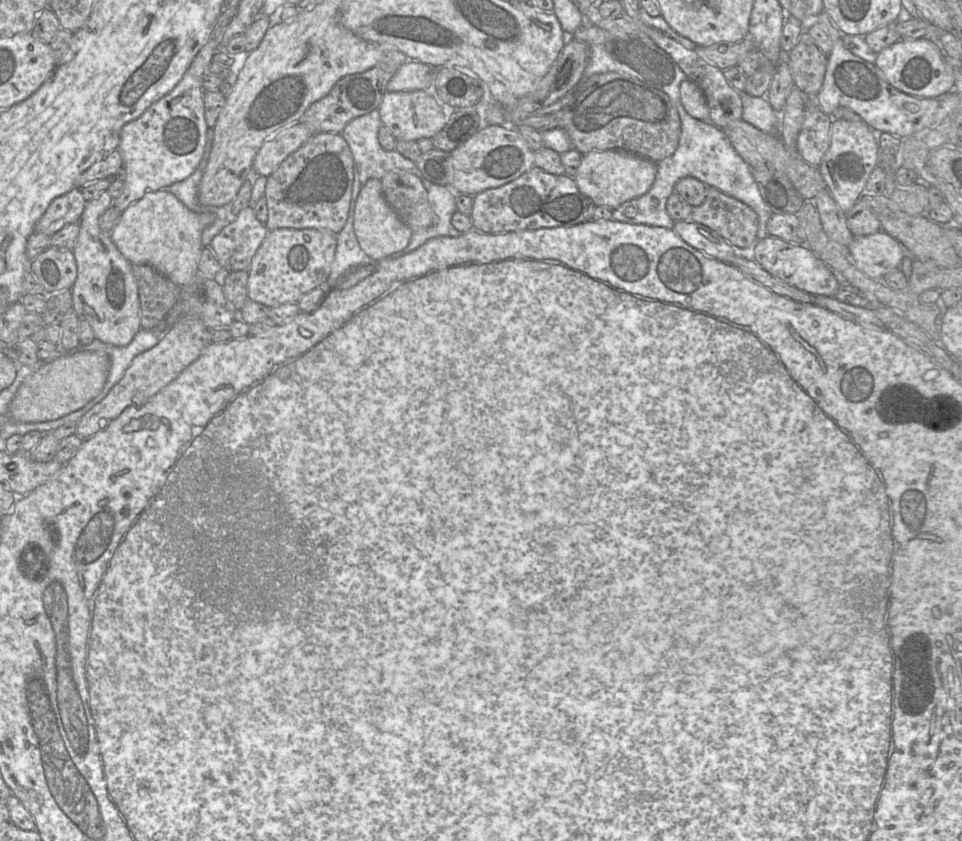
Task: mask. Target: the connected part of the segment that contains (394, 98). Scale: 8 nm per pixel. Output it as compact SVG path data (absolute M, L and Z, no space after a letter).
M424 90L411 92L386 92L378 107L381 122L396 140L417 141L431 138L446 124L442 107L436 99Z

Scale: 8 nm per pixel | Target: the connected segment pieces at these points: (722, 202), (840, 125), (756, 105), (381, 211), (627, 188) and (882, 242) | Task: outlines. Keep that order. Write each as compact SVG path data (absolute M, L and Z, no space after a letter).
M707 186L706 197L699 206L689 205L674 191L667 199L666 211L674 221L700 223L710 228L737 248L753 249L758 240L759 217L757 213L745 203L715 187Z
M833 120L829 147L818 168L826 189L842 211L846 213L860 199L869 175L877 165L878 135L863 120Z
M741 93L742 119L755 128L768 134L780 136L780 115L774 111L765 97L754 97Z
M369 179L361 188L354 209L353 228L359 246L371 261L380 261L403 250L412 236L411 229L403 223L389 206L378 179Z
M592 151L582 155L574 180L579 191L596 206L613 210L622 203L647 193L654 183L656 171L655 162L626 151Z
M883 231L868 236L854 237L848 246L854 266L874 280L898 269L906 254L906 248Z

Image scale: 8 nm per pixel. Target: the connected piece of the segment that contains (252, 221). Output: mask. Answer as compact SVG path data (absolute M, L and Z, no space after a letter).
M247 206L206 247L212 250L223 269L247 271L268 232L265 224L256 218L253 208Z

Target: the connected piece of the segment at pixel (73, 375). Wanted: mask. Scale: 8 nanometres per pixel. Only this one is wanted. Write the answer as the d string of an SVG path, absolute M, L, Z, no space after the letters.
M57 346L57 351L43 361L43 366L28 376L18 388L9 407L9 416L21 423L48 422L59 419L67 414L84 407L94 399L103 389L110 371L110 358L102 350L75 351L62 349Z

